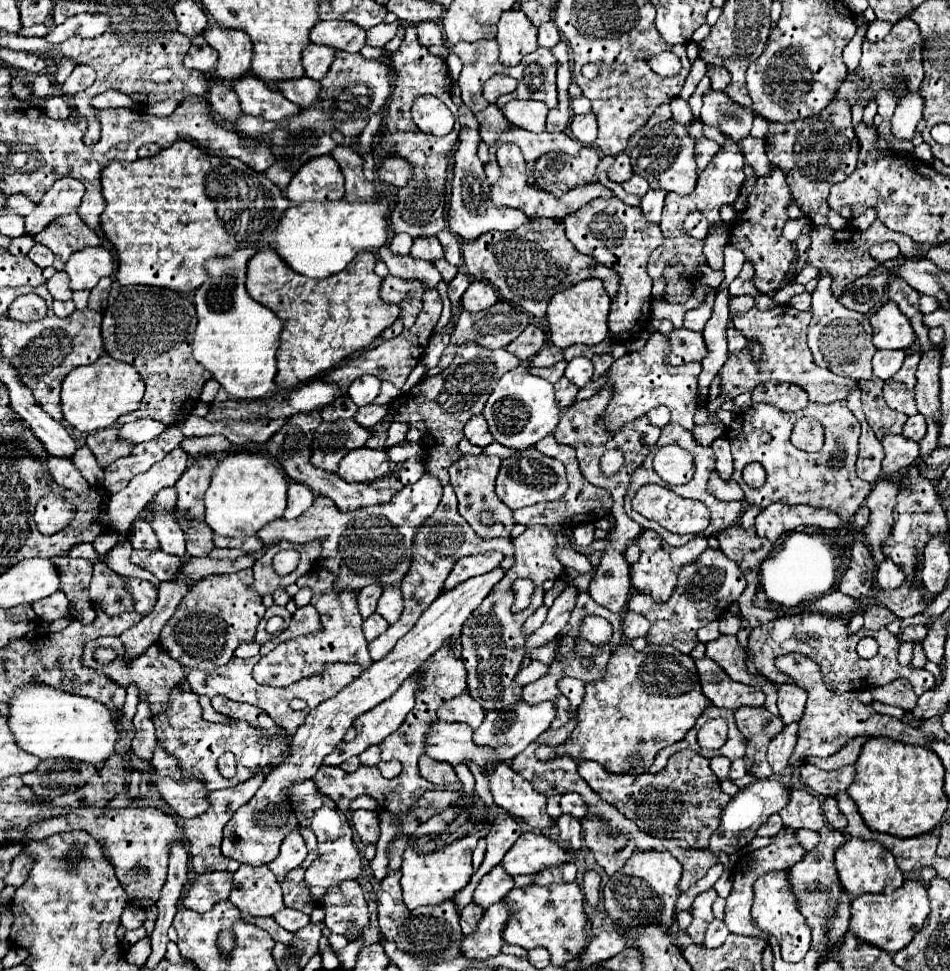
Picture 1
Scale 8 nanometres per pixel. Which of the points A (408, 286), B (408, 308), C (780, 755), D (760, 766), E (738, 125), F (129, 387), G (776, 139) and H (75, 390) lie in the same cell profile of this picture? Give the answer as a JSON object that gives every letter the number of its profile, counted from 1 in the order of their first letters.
{"A":1,"B":1,"C":2,"D":3,"E":4,"F":5,"G":6,"H":5}

